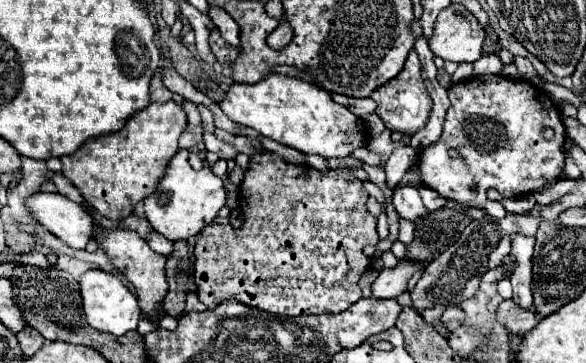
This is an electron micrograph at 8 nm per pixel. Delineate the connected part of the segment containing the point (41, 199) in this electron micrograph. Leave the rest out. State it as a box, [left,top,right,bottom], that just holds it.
[26,191,94,249]

